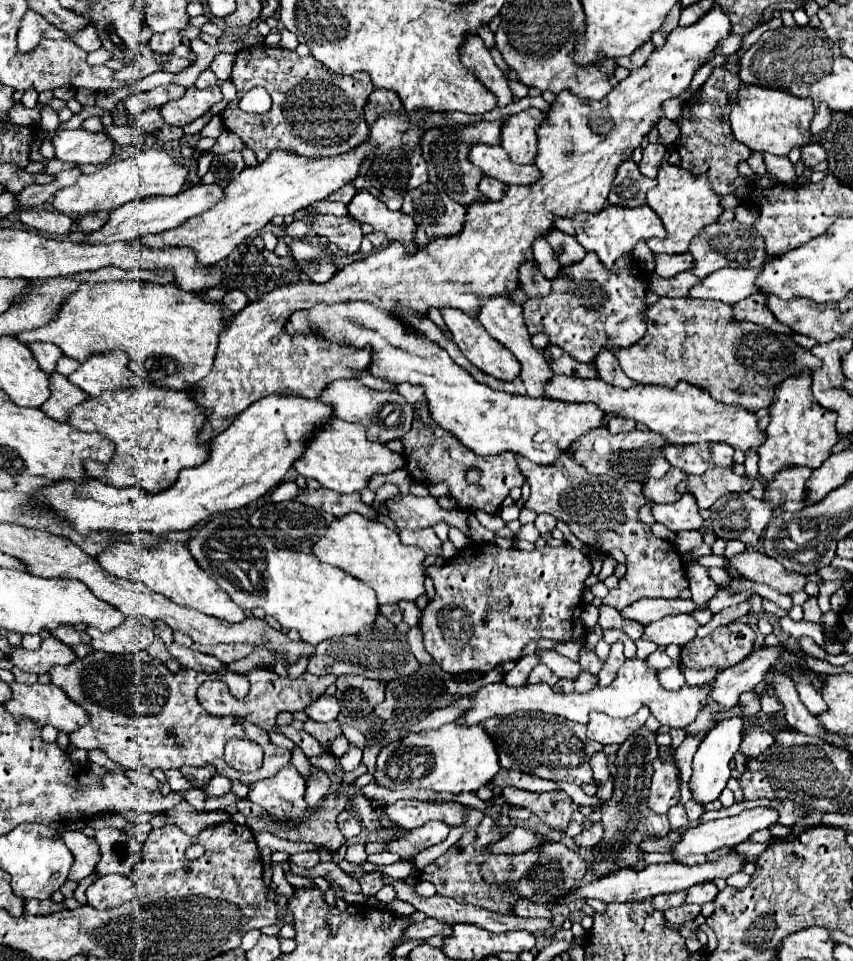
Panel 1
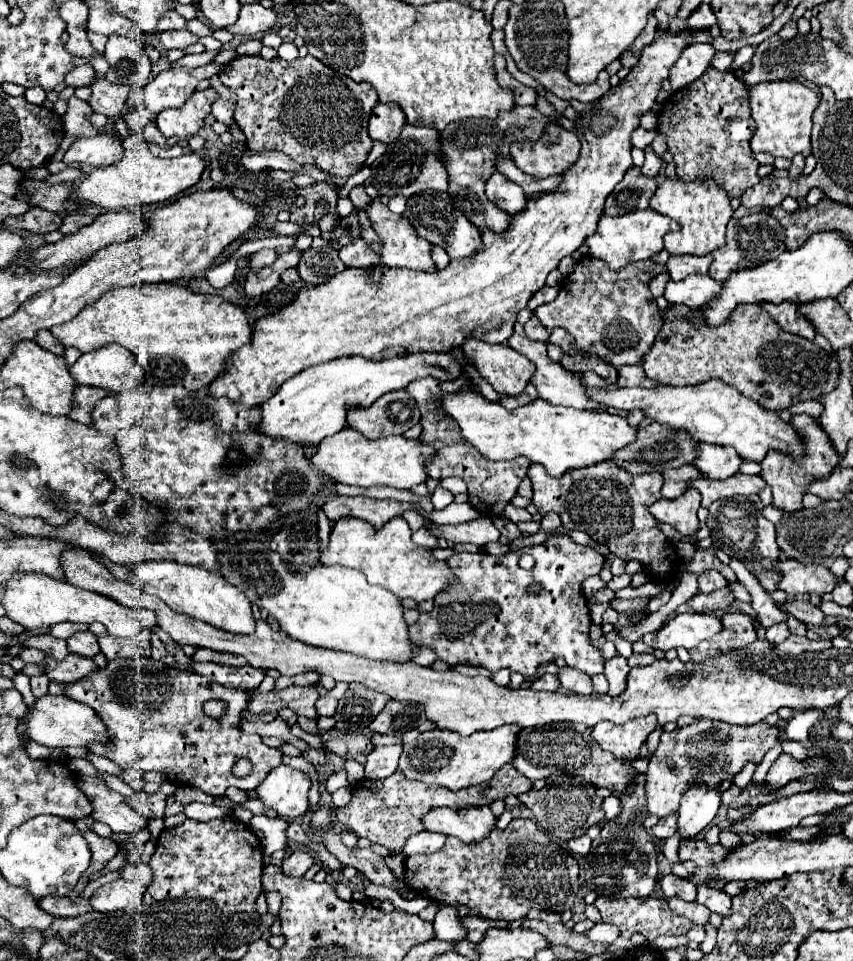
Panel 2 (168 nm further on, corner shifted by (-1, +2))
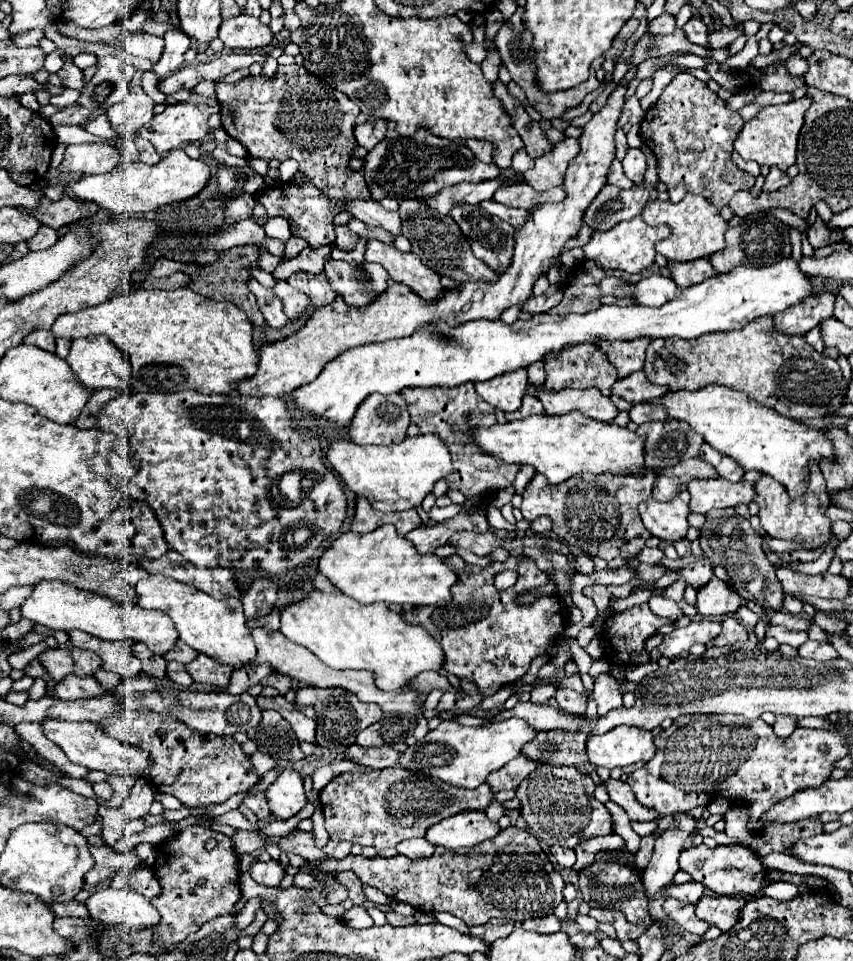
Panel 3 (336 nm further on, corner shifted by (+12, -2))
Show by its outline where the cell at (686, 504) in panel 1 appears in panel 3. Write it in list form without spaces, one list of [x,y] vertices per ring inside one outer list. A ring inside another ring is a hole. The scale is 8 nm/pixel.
[[[689,492],[677,494],[669,502],[657,502],[657,500],[647,500],[639,504],[639,514],[645,524],[645,528],[661,538],[663,542],[677,542],[685,538],[687,534],[687,514],[689,514]]]

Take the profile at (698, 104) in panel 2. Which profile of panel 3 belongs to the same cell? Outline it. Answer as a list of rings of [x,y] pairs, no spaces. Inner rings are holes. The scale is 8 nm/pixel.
[[[681,72],[673,78],[673,82],[661,92],[659,100],[651,106],[651,110],[645,114],[643,122],[641,122],[641,140],[653,150],[659,168],[659,180],[667,184],[669,190],[669,200],[671,202],[679,202],[685,194],[701,194],[705,198],[709,198],[717,208],[723,208],[729,204],[731,196],[739,190],[749,190],[755,184],[755,178],[747,172],[743,172],[741,168],[737,168],[731,160],[733,154],[733,142],[739,134],[743,126],[743,118],[739,116],[739,112],[731,110],[727,106],[725,100],[721,100],[715,92],[711,92],[707,88],[705,82],[701,82],[699,78]]]

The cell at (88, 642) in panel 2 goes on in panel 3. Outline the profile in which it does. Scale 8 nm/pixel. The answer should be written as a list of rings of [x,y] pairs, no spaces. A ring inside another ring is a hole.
[[[73,646],[69,650],[69,654],[75,662],[75,674],[77,676],[91,676],[97,668],[101,668],[101,658],[91,650],[83,650],[83,648]]]

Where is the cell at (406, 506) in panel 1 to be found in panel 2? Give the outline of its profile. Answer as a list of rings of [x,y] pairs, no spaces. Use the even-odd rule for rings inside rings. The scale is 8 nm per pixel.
[[[480,516],[476,520],[470,522],[462,522],[462,524],[454,524],[454,526],[428,526],[432,532],[436,532],[438,538],[446,538],[450,542],[456,544],[476,544],[476,546],[486,546],[490,542],[496,542],[500,538],[500,532],[496,530],[496,526],[492,524],[492,520],[488,516]]]

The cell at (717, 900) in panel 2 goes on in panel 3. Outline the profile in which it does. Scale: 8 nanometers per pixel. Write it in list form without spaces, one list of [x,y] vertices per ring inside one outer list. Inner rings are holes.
[[[703,896],[695,904],[695,914],[725,932],[739,920],[739,910],[743,904],[745,900],[735,900],[729,896]]]

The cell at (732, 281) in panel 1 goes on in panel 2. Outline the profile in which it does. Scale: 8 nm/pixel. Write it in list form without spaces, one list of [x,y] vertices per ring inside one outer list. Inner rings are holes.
[[[692,274],[680,282],[668,280],[664,298],[668,300],[668,304],[700,308],[700,304],[704,304],[704,300],[710,300],[712,296],[716,296],[716,292],[720,292],[720,284],[716,284],[710,276]]]

